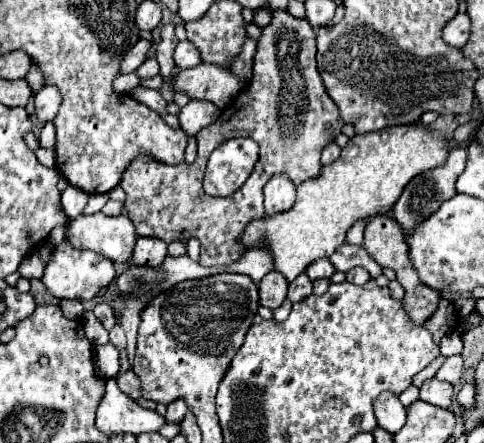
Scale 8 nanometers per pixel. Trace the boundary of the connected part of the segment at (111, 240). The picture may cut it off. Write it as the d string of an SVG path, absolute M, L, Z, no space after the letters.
M103 212L91 216L77 216L69 224L67 240L75 248L93 250L111 262L127 262L135 248L137 232L127 216L105 216Z

